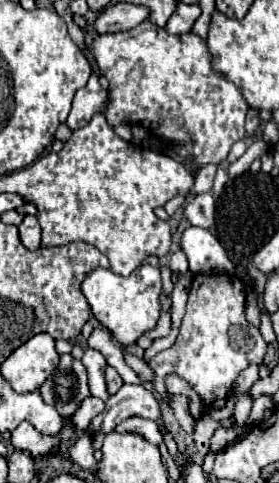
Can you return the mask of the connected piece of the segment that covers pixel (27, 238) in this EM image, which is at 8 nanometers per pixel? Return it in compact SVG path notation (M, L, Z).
M26 215L18 229L20 229L22 245L26 249L30 249L30 251L36 251L40 247L40 225L38 225L38 219L32 217L32 215Z

